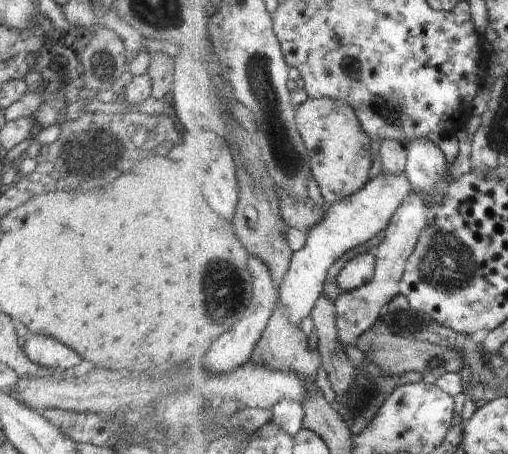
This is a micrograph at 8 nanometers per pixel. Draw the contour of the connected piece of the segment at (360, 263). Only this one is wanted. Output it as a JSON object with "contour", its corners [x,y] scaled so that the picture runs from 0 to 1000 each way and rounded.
{"contour":[[[738,555],[711,559],[679,584],[663,610],[663,623],[677,641],[711,637],[740,612],[744,586],[746,568]]]}

